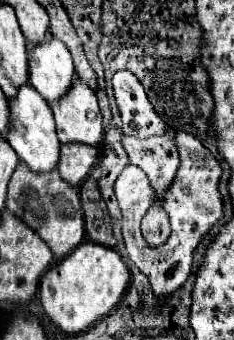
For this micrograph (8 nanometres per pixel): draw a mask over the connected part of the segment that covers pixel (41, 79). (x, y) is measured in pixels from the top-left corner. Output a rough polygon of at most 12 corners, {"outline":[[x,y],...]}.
{"outline":[[59,39],[29,49],[29,85],[59,101],[73,85],[71,53]]}

